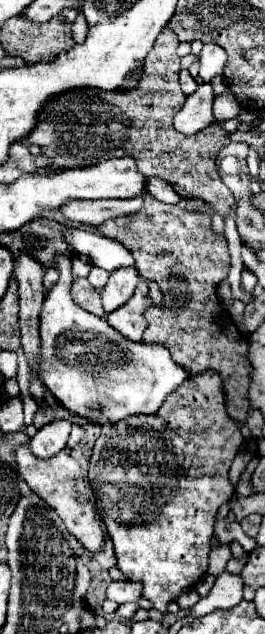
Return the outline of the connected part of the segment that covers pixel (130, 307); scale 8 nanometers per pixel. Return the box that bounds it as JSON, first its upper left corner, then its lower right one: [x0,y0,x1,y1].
[106,280,152,342]

